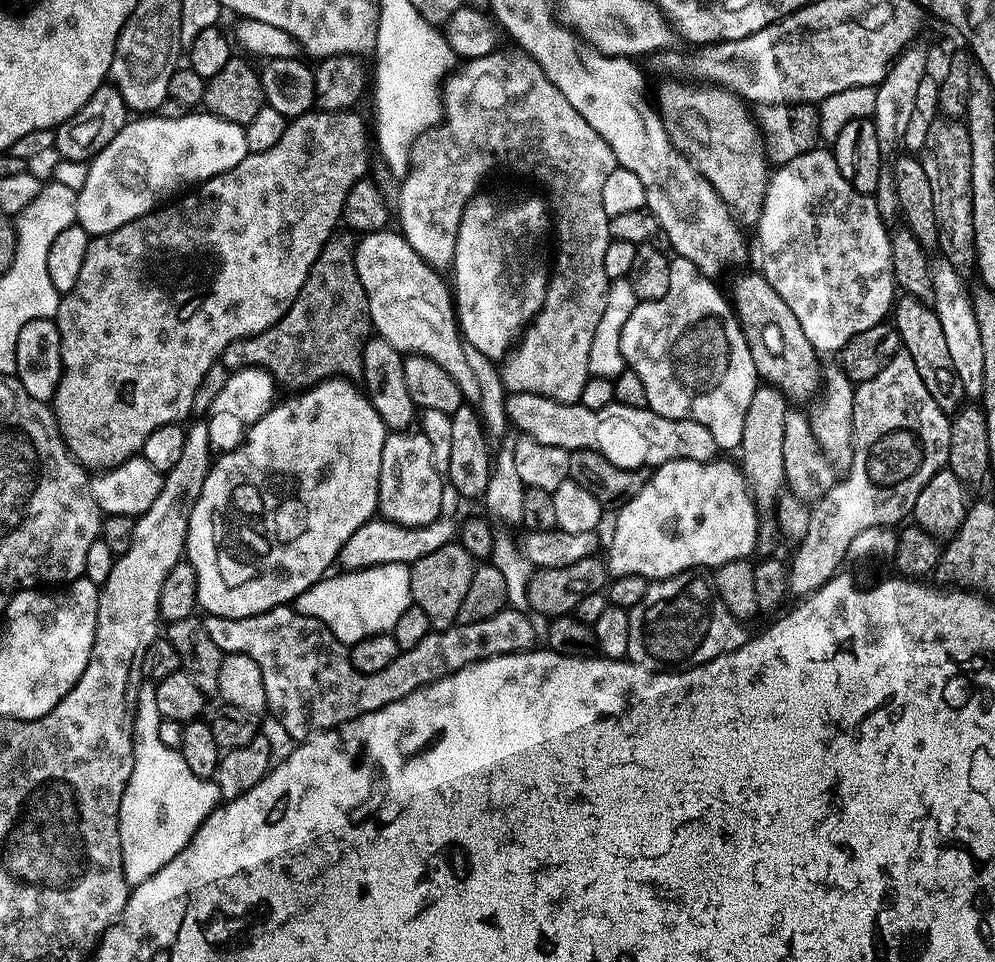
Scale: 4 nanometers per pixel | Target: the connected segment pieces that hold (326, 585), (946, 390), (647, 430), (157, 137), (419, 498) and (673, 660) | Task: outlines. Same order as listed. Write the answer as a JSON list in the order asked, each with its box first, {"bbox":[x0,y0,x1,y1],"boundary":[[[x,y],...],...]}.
[{"bbox":[294,564,412,646],"boundary":[[[383,564],[337,573],[337,576],[325,575],[324,579],[310,586],[310,590],[296,599],[294,607],[304,616],[325,624],[334,638],[345,646],[357,644],[362,638],[379,632],[391,632],[402,612],[412,604],[412,570],[407,564]]]},{"bbox":[894,294,966,413],"boundary":[[[907,294],[901,295],[895,301],[894,316],[895,312],[894,327],[900,336],[903,351],[907,352],[910,358],[914,358],[914,366],[918,374],[922,374],[922,382],[926,382],[926,390],[930,390],[930,398],[938,402],[943,412],[955,413],[961,407],[960,399],[964,400],[966,395],[950,360],[949,347],[946,346],[938,314],[925,301]]]},{"bbox":[508,394,719,471],"boundary":[[[512,394],[508,396],[508,414],[521,429],[523,435],[532,436],[538,442],[548,446],[559,446],[568,451],[597,452],[606,458],[611,464],[628,471],[639,471],[647,462],[650,468],[657,468],[667,461],[710,461],[717,457],[719,448],[714,442],[714,436],[710,430],[701,423],[692,419],[668,419],[655,414],[649,408],[626,406],[615,400],[611,404],[600,407],[599,410],[591,410],[585,404],[560,403],[556,399],[546,398],[538,394]]]},{"bbox":[76,110,248,237],"boundary":[[[192,110],[178,118],[148,114],[143,118],[129,119],[110,146],[103,148],[88,164],[85,185],[76,193],[76,223],[88,231],[89,237],[118,230],[118,226],[126,226],[126,222],[153,211],[165,198],[175,197],[189,186],[199,186],[205,180],[238,166],[248,154],[244,128],[217,116],[209,116],[204,110]]]},{"bbox":[378,430,446,528],"boundary":[[[405,430],[402,432],[389,431],[384,437],[384,445],[382,446],[382,470],[380,471],[380,485],[378,486],[378,512],[381,517],[395,524],[401,524],[407,528],[414,526],[426,526],[430,522],[441,519],[444,508],[444,488],[446,492],[446,484],[442,479],[442,473],[434,466],[434,454],[430,451],[430,441],[424,437],[424,433],[419,430]]]},{"bbox":[627,570,750,672],"boundary":[[[700,570],[691,572],[679,572],[665,580],[653,580],[649,583],[646,594],[642,598],[642,602],[638,606],[630,609],[628,617],[630,618],[630,646],[628,647],[627,659],[633,664],[640,665],[641,668],[648,668],[651,672],[666,672],[669,670],[683,670],[686,668],[697,668],[700,664],[710,662],[714,658],[718,658],[727,652],[738,650],[738,646],[742,646],[750,638],[750,632],[747,632],[745,625],[736,619],[734,614],[730,614],[730,610],[726,610],[726,606],[722,606],[722,598],[718,598],[718,590],[714,586],[711,575],[705,574]]]}]

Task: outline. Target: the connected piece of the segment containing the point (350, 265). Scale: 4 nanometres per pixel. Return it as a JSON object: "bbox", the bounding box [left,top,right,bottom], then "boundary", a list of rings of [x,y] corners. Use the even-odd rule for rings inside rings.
{"bbox":[219,234,370,390],"boundary":[[[334,234],[326,242],[326,246],[322,250],[320,257],[314,262],[314,266],[310,270],[310,274],[306,278],[306,282],[302,286],[302,290],[298,294],[298,298],[290,306],[290,310],[283,316],[278,323],[274,326],[270,326],[267,330],[267,339],[277,340],[280,344],[256,344],[260,342],[249,342],[248,340],[235,340],[230,342],[230,346],[226,346],[226,350],[220,355],[219,363],[224,364],[229,370],[235,370],[238,368],[267,368],[268,372],[276,380],[277,385],[281,389],[292,388],[288,390],[303,390],[305,388],[311,388],[314,384],[319,384],[322,380],[335,377],[336,372],[340,367],[352,368],[361,363],[360,355],[364,349],[365,340],[370,336],[370,321],[368,318],[368,303],[366,302],[366,294],[362,290],[362,282],[358,282],[358,274],[356,273],[356,267],[352,261],[352,253],[354,251],[353,241],[347,240],[346,237],[340,236],[341,234]]]}

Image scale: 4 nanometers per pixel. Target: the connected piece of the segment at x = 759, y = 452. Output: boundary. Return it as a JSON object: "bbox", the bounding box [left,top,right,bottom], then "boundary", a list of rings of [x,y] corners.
{"bbox":[738,382,790,513],"boundary":[[[764,382],[754,390],[750,407],[746,410],[746,422],[742,426],[742,442],[738,449],[739,467],[748,481],[752,499],[761,513],[771,513],[776,507],[780,492],[785,491],[784,467],[782,466],[782,434],[786,434],[786,414],[790,407],[789,397],[779,388]]]}

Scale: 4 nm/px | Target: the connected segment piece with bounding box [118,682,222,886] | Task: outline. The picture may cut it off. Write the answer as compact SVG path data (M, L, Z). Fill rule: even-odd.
M141 683L136 690L136 711L132 725L134 770L122 794L118 822L124 881L129 886L146 882L146 878L158 874L158 870L162 870L170 858L177 856L191 842L198 826L202 826L209 814L222 804L215 779L198 778L198 774L186 766L177 749L162 746L158 739L161 719L155 683Z

